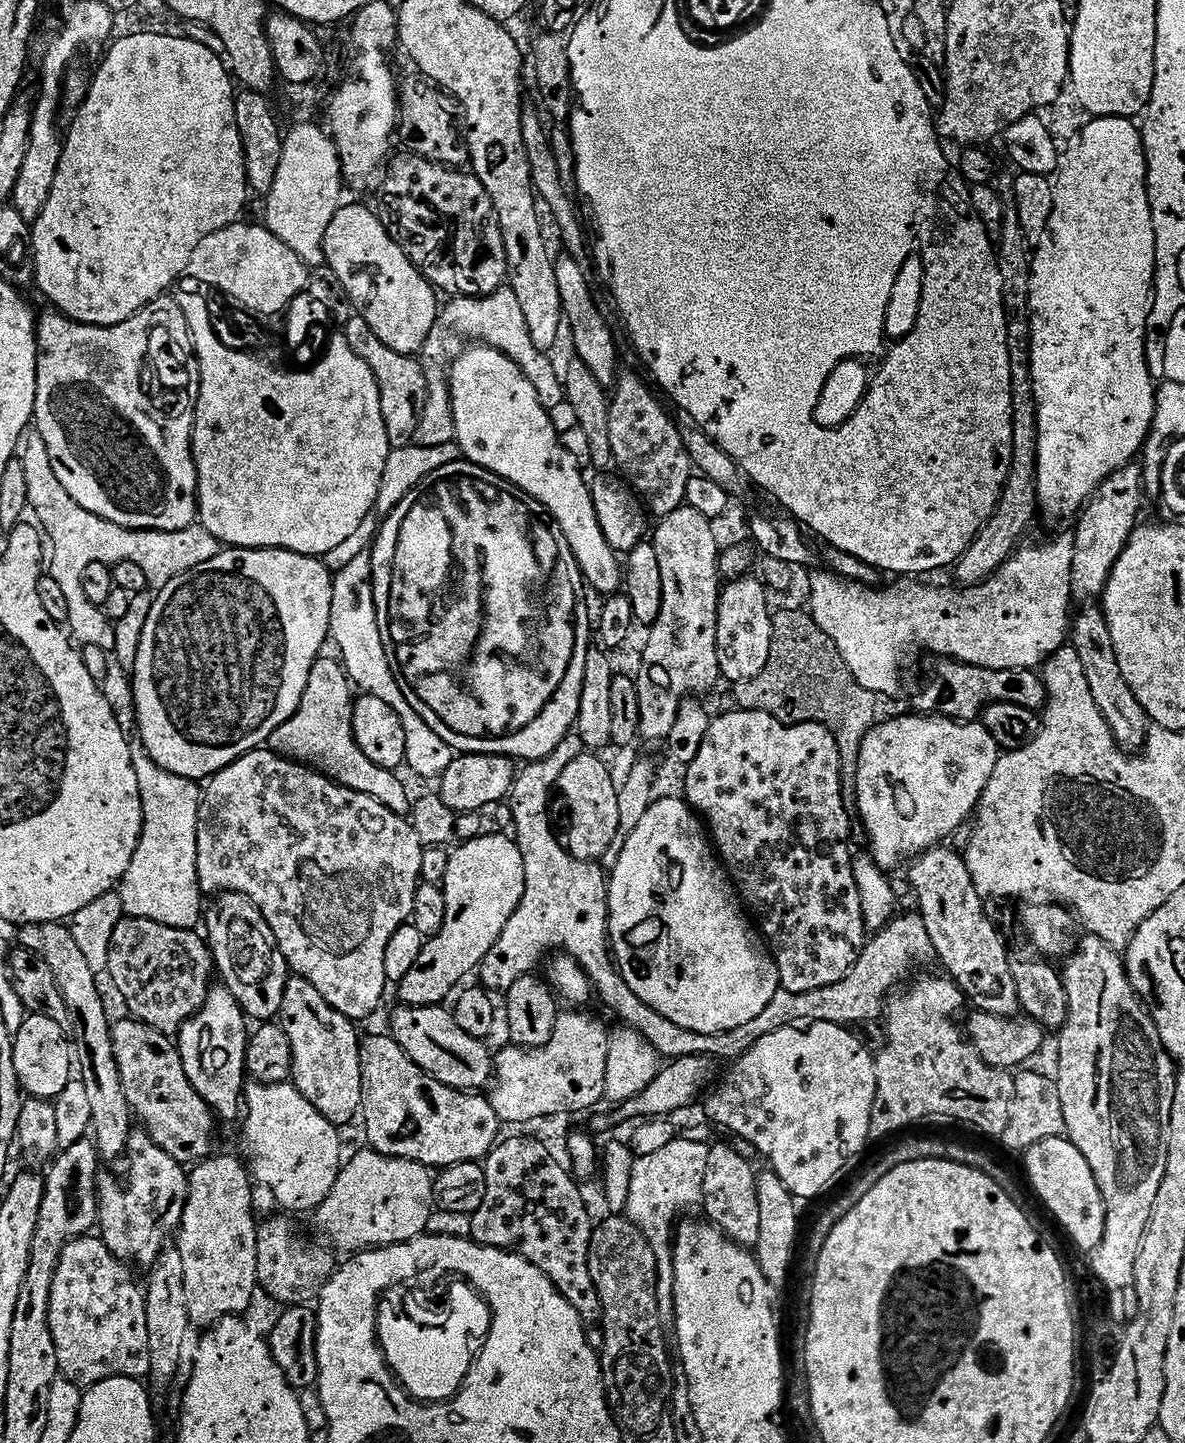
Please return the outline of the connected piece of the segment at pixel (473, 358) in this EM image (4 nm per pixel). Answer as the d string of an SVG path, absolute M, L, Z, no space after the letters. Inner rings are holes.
M469 343L460 353L455 353L448 373L448 393L452 399L452 413L456 427L455 443L460 444L463 459L470 464L485 468L488 472L501 476L505 485L520 488L530 498L539 502L541 507L558 522L570 550L574 554L580 571L603 594L612 594L622 584L622 564L617 553L612 551L598 526L594 510L591 487L584 484L584 476L576 465L576 460L564 449L556 424L551 420L549 409L538 398L536 387L526 378L526 374L504 352L491 348L489 344Z

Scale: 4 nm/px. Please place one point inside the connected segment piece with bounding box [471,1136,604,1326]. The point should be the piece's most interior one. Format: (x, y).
(532, 1207)

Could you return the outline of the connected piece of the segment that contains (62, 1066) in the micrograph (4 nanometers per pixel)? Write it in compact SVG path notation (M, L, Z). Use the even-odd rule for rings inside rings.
M32 1014L14 1035L14 1070L20 1079L21 1089L29 1097L55 1101L62 1090L74 1078L74 1048L65 1029L58 1022L46 1018L43 1014Z

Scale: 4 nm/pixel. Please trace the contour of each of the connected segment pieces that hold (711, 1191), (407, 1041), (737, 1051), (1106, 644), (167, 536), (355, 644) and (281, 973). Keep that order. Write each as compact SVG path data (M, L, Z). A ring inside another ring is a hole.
M713 1143L709 1150L707 1159L706 1176L704 1184L704 1196L702 1209L705 1216L715 1227L730 1240L734 1241L741 1248L755 1249L761 1234L761 1214L758 1207L758 1190L756 1189L757 1169L752 1169L752 1164L736 1148L728 1144Z
M396 1006L392 1012L390 1035L393 1040L400 1043L408 1057L433 1080L441 1080L443 1084L461 1090L484 1090L493 1079L494 1056L491 1051L488 1053L489 1045L466 1034L466 1030L458 1026L458 1022L447 1007Z
M569 734L549 756L541 760L533 760L527 766L521 767L512 785L510 801L512 800L512 820L516 823L514 839L520 848L522 862L526 870L526 890L518 910L514 910L510 922L506 922L506 930L502 930L498 942L494 942L490 954L486 954L486 958L480 963L478 976L484 979L482 984L485 989L500 988L500 990L506 990L510 986L514 986L514 982L518 982L518 978L535 973L540 959L542 959L542 964L542 961L549 954L572 956L578 963L587 965L589 963L588 940L592 940L596 936L596 952L600 955L600 980L598 976L598 983L594 988L595 995L598 1000L600 996L601 1002L610 1011L617 1012L624 1019L621 1021L627 1027L642 1034L642 1038L646 1038L646 1042L650 1042L650 1046L654 1046L654 1050L661 1058L671 1062L687 1056L710 1056L715 1057L720 1062L723 1060L735 1062L743 1058L759 1040L766 1038L766 1034L774 1034L783 1028L807 1024L856 1026L852 1024L864 1024L867 1020L874 1019L876 1015L877 1019L885 1011L886 1001L889 999L890 993L901 983L899 980L915 964L924 964L928 959L931 961L935 957L936 951L930 942L930 934L926 934L924 919L918 914L904 916L901 920L896 918L890 924L890 928L893 928L892 937L885 944L869 943L856 960L856 965L846 974L846 978L834 982L834 986L822 986L818 990L806 990L805 992L778 991L774 994L774 998L770 998L770 1006L766 1006L766 1010L762 1010L762 1014L758 1014L758 1018L754 1018L754 1022L746 1022L746 1026L738 1026L738 1030L724 1032L721 1036L707 1036L690 1030L682 1030L682 1026L674 1026L674 1022L670 1022L670 1018L662 1018L662 1014L658 1014L658 1010L648 1008L646 1002L642 1002L642 998L638 998L638 994L634 994L634 990L630 990L630 986L626 986L626 982L620 976L620 970L616 967L608 939L609 877L604 869L600 867L599 863L588 863L572 857L567 847L562 843L561 837L559 840L552 833L552 820L548 817L548 799L552 796L552 790L554 794L562 770L566 769L571 760L578 758L584 751L584 743L581 742L580 737Z
M1083 605L1077 616L1075 613L1070 624L1070 644L1082 661L1083 673L1086 674L1094 704L1098 706L1103 720L1110 726L1116 744L1128 755L1135 755L1143 751L1150 731L1150 721L1144 708L1134 698L1129 684L1122 678L1108 620L1104 616L1103 609L1099 605L1094 605Z
M32 430L27 433L22 444L22 459L26 470L26 486L30 490L28 506L31 515L37 516L35 519L50 545L50 575L66 594L69 607L66 628L77 645L98 646L109 654L115 650L113 621L99 607L92 605L82 590L83 570L92 562L109 566L123 560L134 562L146 574L149 589L159 590L174 582L180 573L194 570L194 566L202 566L202 562L210 562L222 551L220 540L198 522L186 530L141 532L98 518L98 514L90 514L90 510L82 510L82 506L78 506L78 502L66 494L62 482L58 482L54 466L50 466L50 450L46 450L46 442L42 442L40 432Z
M365 554L354 559L350 566L335 573L332 589L334 598L330 606L331 643L340 647L339 659L348 673L348 679L361 693L377 696L398 714L402 722L402 730L406 730L406 758L404 764L412 767L424 780L435 781L443 776L454 758L454 750L406 702L394 674L390 670L390 662L386 658L386 650L382 646L382 634L378 630L378 614L374 606L374 590L372 589L372 558Z
M221 892L215 897L212 905L207 905L206 915L203 917L203 927L208 927L206 931L206 943L212 950L212 962L215 971L222 979L223 987L230 990L230 994L238 1002L238 1006L244 1011L245 1017L252 1022L272 1022L277 1019L282 1010L282 998L286 994L286 986L290 979L290 969L288 960L282 954L282 950L276 945L274 930L262 918L258 906L250 902L237 892Z

